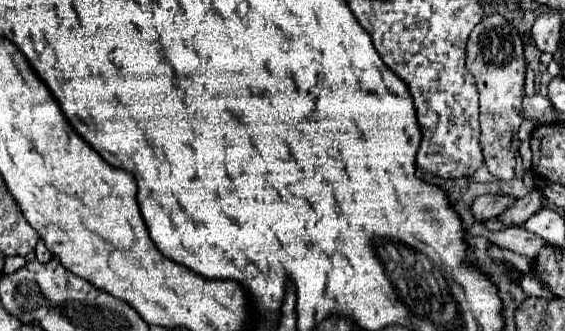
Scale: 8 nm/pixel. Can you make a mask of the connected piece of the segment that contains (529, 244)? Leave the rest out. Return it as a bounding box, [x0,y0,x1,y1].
[466,223,545,258]

